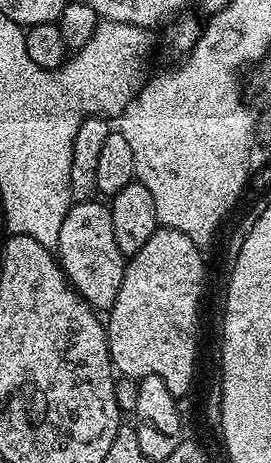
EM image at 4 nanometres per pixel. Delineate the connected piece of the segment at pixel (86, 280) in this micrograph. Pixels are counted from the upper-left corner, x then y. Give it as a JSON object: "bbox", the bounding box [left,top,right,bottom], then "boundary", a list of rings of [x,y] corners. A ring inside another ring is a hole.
{"bbox":[55,200,127,312],"boundary":[[[101,200],[74,201],[59,228],[59,240],[55,247],[58,262],[69,277],[74,290],[98,312],[107,312],[115,304],[119,284],[123,284],[127,256],[119,252],[115,241],[115,224],[111,224],[111,212]]]}

